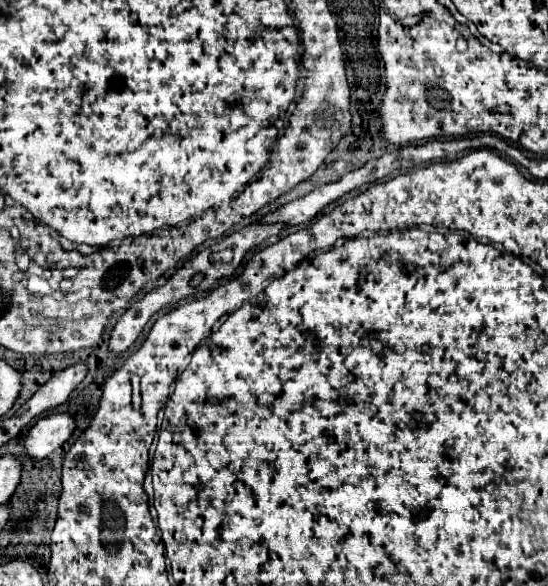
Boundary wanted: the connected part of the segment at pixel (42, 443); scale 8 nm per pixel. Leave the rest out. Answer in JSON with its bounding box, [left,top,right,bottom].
[25,414,75,462]

